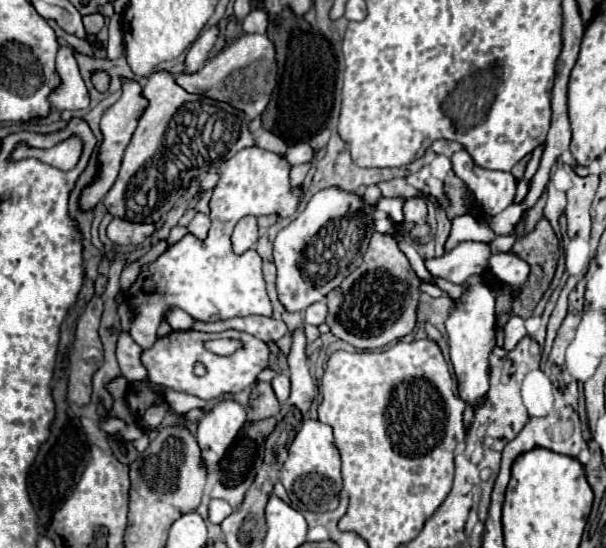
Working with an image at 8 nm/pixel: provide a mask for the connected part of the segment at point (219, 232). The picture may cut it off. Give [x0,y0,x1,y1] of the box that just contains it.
[126,147,302,349]

